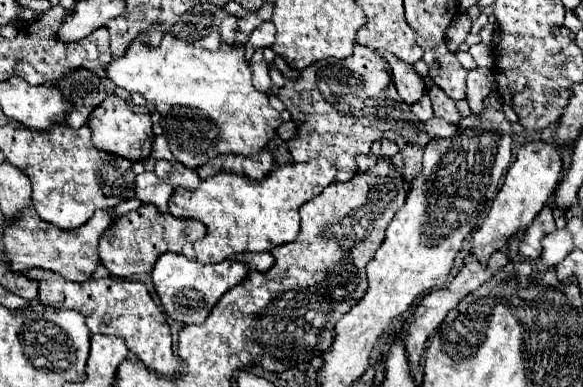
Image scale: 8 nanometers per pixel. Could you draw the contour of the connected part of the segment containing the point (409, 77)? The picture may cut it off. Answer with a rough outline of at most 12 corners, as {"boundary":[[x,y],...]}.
{"boundary":[[388,51],[378,53],[390,63],[402,101],[416,103],[426,83],[412,65]]}

